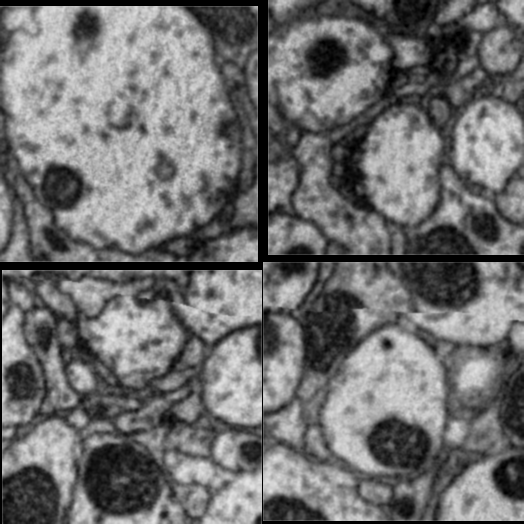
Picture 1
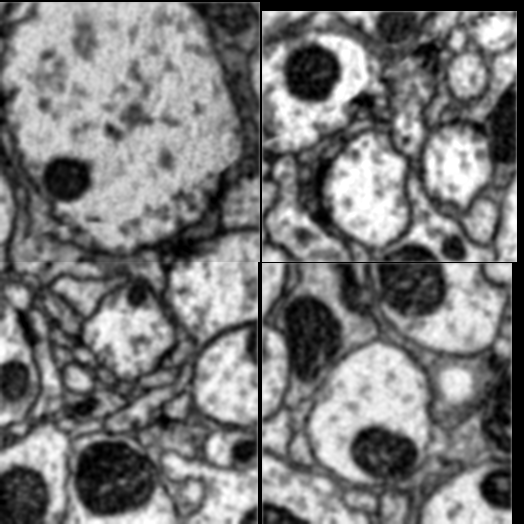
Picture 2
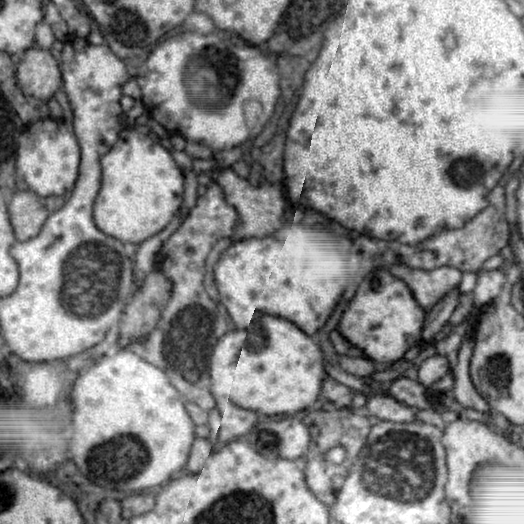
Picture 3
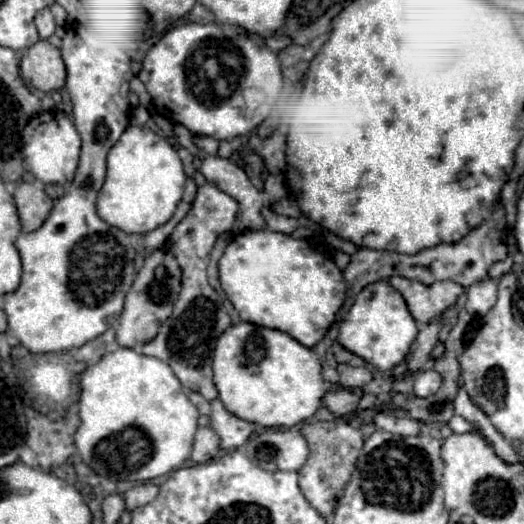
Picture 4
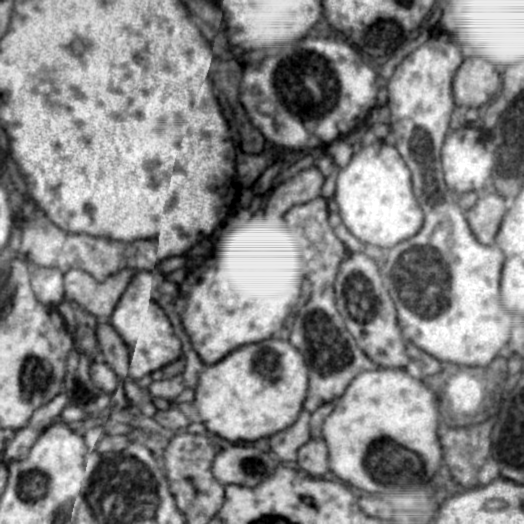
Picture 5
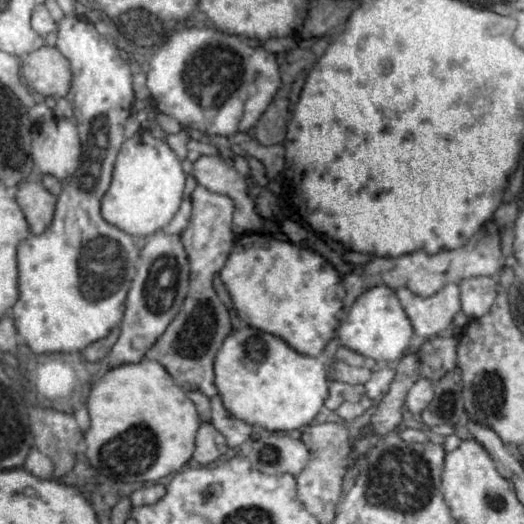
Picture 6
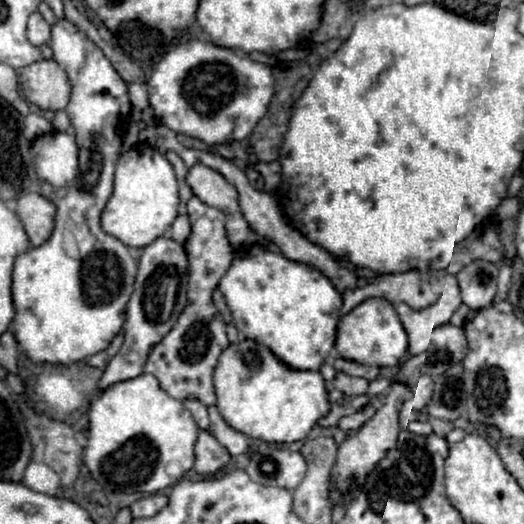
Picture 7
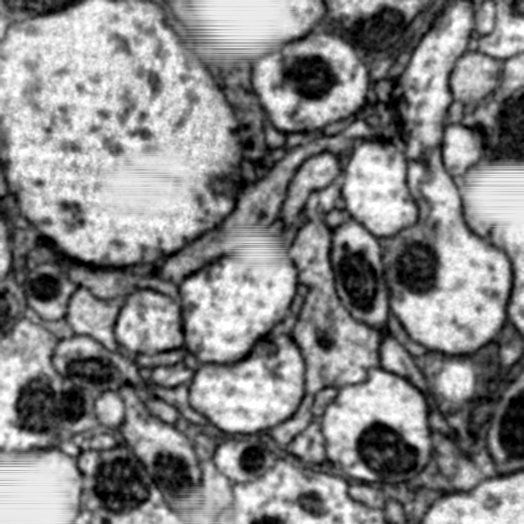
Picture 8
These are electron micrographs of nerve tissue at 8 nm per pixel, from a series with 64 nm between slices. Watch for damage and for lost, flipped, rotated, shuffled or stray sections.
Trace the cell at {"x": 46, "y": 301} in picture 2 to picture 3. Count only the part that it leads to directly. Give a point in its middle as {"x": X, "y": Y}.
{"x": 442, "y": 313}

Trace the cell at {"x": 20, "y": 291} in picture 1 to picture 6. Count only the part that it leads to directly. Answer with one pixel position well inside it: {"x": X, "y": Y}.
{"x": 478, "y": 294}

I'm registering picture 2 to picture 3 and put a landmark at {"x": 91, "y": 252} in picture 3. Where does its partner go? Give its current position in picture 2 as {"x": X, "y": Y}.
{"x": 412, "y": 257}

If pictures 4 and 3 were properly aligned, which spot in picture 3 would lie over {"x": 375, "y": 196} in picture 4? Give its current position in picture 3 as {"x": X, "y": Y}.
{"x": 378, "y": 187}

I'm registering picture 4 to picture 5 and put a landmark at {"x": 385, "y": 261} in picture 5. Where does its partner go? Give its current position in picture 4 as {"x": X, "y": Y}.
{"x": 135, "y": 248}

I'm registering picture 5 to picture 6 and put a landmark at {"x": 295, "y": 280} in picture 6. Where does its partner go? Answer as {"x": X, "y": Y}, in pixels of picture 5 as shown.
{"x": 225, "y": 293}

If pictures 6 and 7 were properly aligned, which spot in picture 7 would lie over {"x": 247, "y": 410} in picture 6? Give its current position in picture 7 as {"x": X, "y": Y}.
{"x": 244, "y": 421}

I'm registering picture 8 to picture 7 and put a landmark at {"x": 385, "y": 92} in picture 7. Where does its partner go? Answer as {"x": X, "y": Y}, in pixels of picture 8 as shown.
{"x": 135, "y": 81}

